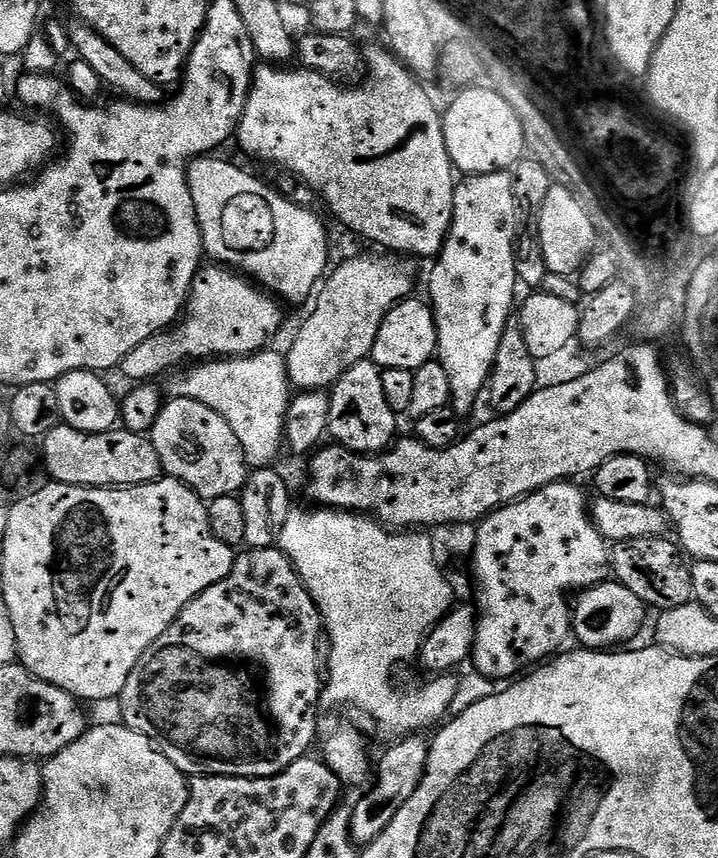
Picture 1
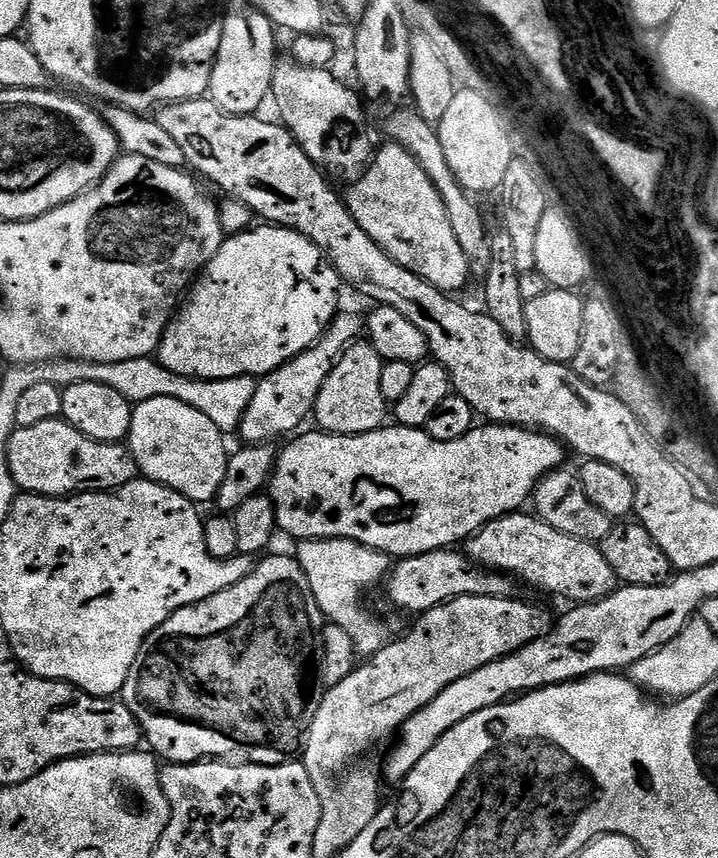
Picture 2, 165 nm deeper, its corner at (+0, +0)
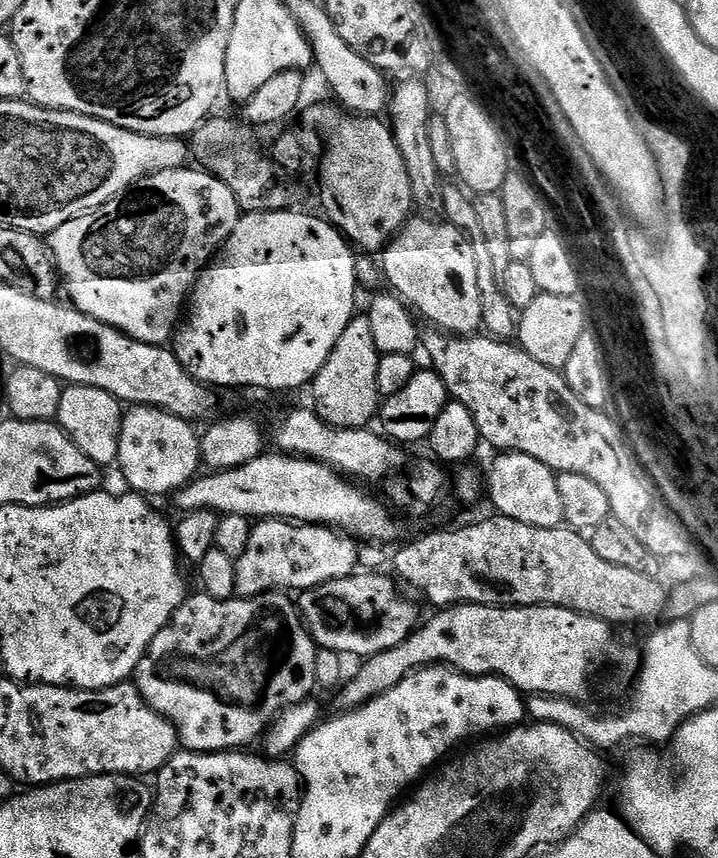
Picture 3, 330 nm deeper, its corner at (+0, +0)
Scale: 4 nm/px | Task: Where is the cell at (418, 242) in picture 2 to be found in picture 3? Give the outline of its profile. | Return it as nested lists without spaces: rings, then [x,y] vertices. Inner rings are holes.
[[[432,218],[409,219],[382,253],[382,276],[392,287],[389,289],[421,317],[424,315],[429,325],[453,337],[471,336],[481,327],[482,318],[474,250],[453,224],[436,222]]]

